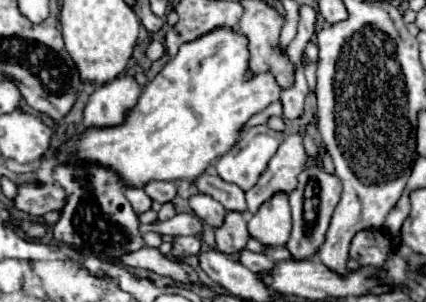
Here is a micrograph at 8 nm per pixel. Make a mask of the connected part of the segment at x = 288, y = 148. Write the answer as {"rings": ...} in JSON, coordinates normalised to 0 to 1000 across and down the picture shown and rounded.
{"rings":[[[700,440],[671,447],[648,513],[634,526],[620,579],[610,579],[606,606],[587,632],[577,632],[582,705],[596,712],[606,685],[653,632],[681,639],[695,619],[695,586],[714,560],[714,546],[718,546],[718,507],[709,454]]]}

